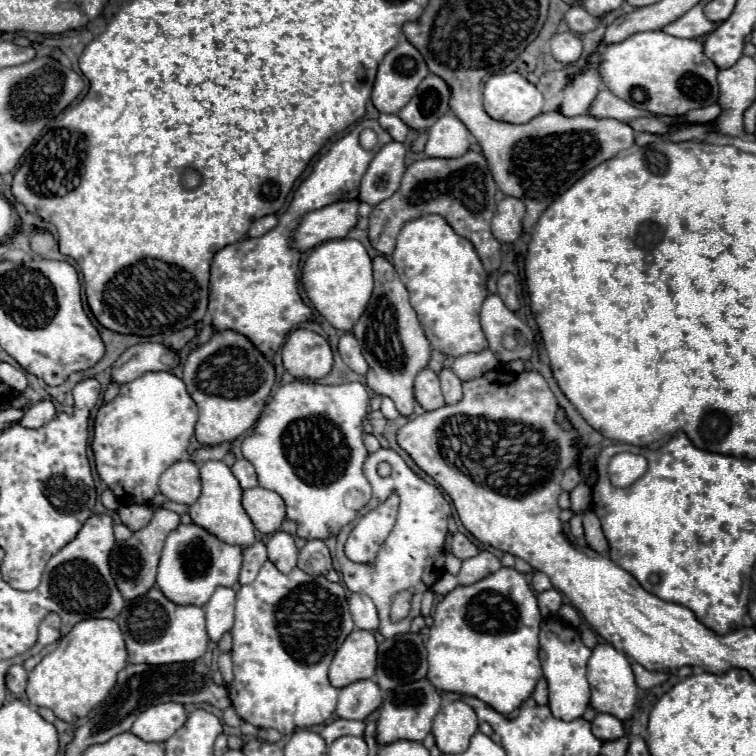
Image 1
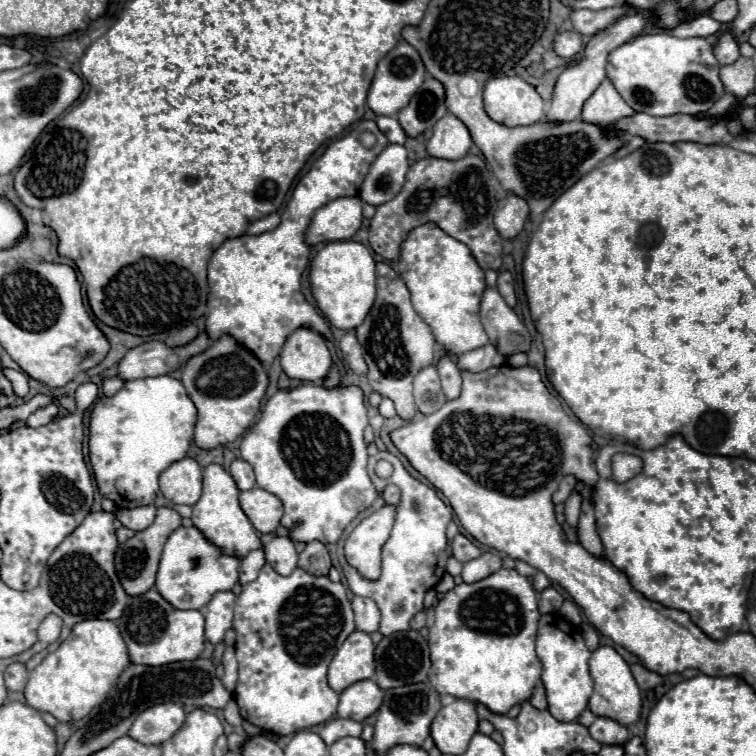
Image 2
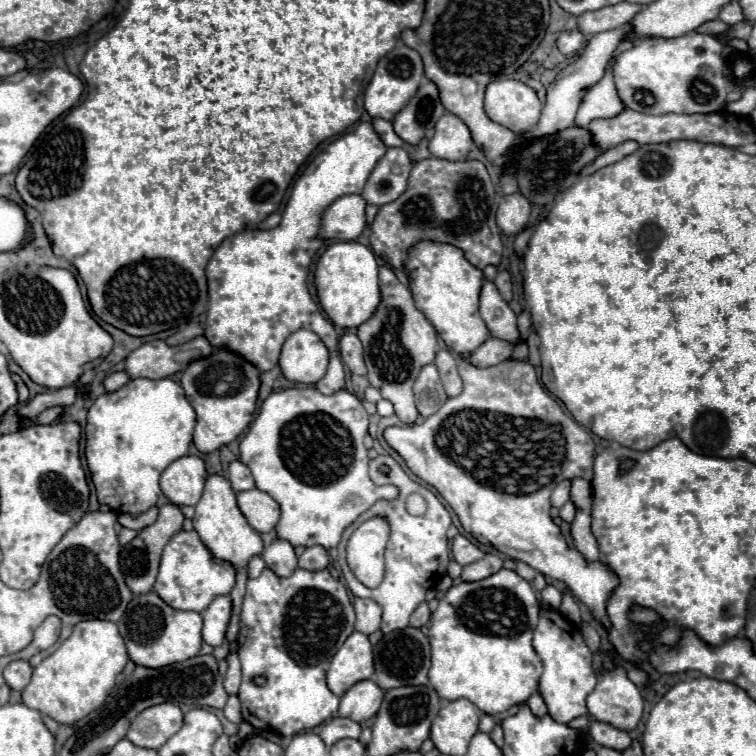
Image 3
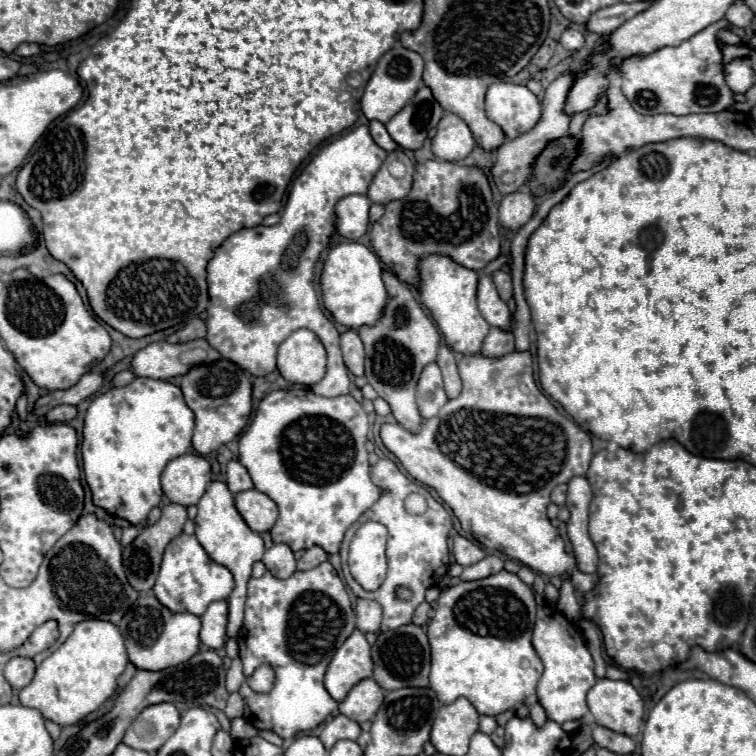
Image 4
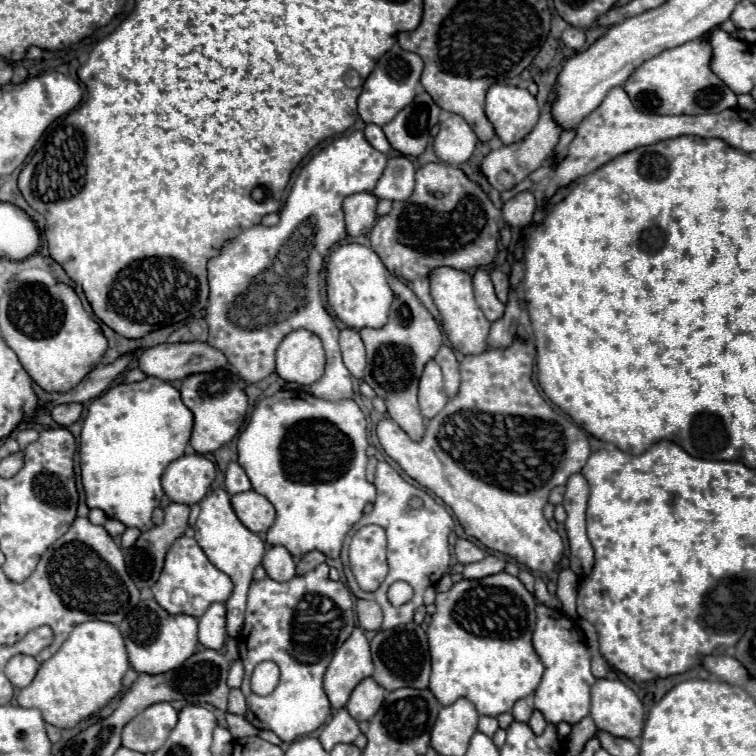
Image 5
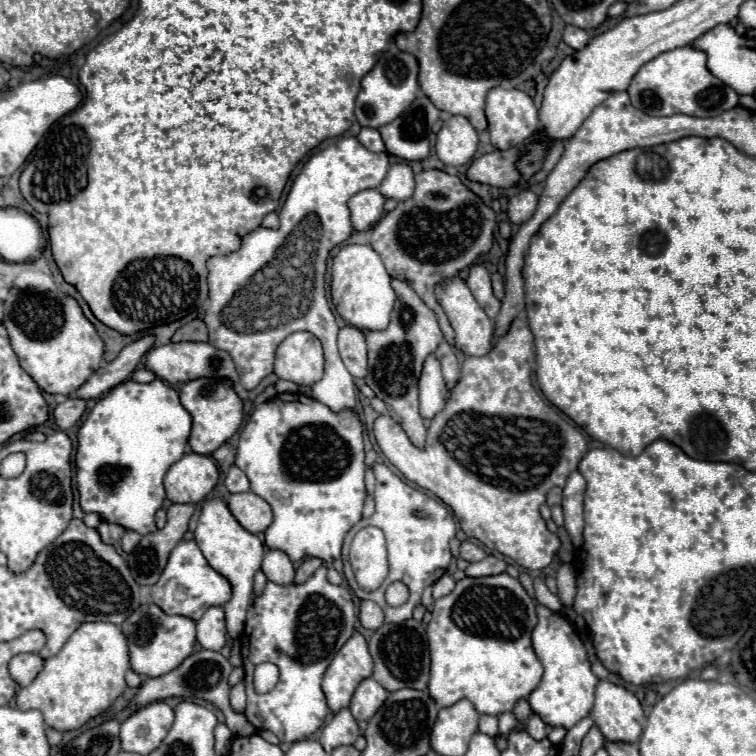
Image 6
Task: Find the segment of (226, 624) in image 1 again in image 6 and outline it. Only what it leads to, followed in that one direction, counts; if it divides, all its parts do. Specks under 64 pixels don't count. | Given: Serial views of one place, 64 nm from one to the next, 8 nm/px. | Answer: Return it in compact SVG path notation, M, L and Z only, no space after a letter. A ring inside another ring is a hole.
M210 608L196 622L196 638L206 650L222 650L226 646L226 622L222 608Z

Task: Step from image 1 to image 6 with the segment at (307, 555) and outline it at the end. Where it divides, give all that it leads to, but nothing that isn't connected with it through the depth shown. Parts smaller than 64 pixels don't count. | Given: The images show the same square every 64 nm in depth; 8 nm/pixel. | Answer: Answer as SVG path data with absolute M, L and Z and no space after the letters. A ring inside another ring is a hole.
M306 558L306 560L302 562L302 566L296 570L294 582L296 582L296 584L304 584L304 582L308 580L308 576L312 576L320 566L322 566L322 560L318 560L318 558Z

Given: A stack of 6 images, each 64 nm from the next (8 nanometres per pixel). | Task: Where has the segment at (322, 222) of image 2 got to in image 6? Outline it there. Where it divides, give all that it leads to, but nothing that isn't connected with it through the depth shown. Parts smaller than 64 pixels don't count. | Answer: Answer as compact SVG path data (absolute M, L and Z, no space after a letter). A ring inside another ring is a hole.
M362 190L348 202L352 212L352 226L356 232L370 230L384 216L386 198L378 190Z

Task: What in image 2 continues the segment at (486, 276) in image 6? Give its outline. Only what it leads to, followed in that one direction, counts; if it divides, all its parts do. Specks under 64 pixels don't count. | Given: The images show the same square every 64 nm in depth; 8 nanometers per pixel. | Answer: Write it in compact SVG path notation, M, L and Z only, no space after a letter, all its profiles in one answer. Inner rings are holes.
M486 288L480 304L480 318L490 342L506 356L528 352L530 334L516 312L502 300L496 288Z

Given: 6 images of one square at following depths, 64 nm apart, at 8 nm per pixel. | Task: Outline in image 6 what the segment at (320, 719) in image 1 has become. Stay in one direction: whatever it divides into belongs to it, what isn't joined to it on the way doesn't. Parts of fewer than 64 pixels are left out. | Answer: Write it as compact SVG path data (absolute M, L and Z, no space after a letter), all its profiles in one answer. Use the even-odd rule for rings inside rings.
M320 566L308 582L304 584L288 584L280 586L274 582L268 582L264 588L262 596L254 596L248 608L248 620L246 628L240 636L242 642L242 658L244 658L244 672L246 672L246 694L248 694L248 704L244 710L244 716L248 722L258 728L258 730L270 730L280 738L280 742L298 742L308 736L312 736L326 720L328 706L326 698L322 694L320 682L322 674L326 672L328 664L332 662L332 656L344 646L344 642L354 634L354 624L356 624L356 612L354 612L354 602L352 594L344 586L334 586L326 580L326 568ZM262 662L272 662L280 670L278 684L266 692L258 694L254 690L252 674L254 668Z

